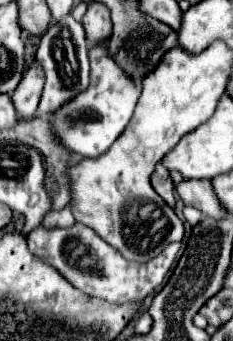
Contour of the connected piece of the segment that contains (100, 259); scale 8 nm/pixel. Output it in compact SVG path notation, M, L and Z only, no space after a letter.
M74 224L70 228L46 228L36 226L28 234L28 248L32 254L42 258L44 262L58 268L58 272L80 292L90 298L100 298L110 304L142 304L148 294L162 286L176 252L180 250L180 242L170 244L164 252L152 258L146 264L132 264L120 256L110 244L106 244L96 232L92 232L84 224Z

